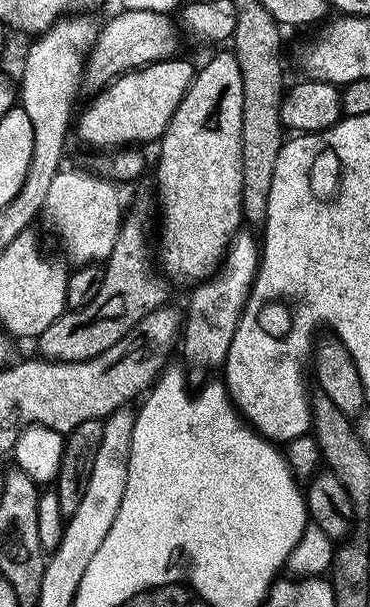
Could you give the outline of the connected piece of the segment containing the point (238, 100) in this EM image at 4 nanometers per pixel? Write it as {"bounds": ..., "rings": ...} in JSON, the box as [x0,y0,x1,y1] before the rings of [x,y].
{"bounds":[156,52,244,284],"rings":[[[232,52],[218,54],[195,73],[193,84],[180,100],[157,147],[158,202],[162,205],[162,222],[160,218],[156,262],[178,282],[197,284],[206,281],[221,266],[226,247],[243,225],[242,120],[244,93],[237,58]]]}

